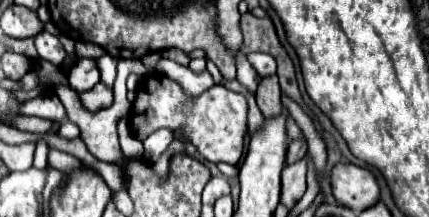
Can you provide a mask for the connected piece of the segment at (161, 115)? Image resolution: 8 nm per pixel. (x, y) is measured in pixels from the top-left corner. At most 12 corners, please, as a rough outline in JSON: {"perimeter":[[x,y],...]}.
{"perimeter":[[152,73],[138,85],[132,135],[182,127],[212,163],[238,163],[244,95],[214,85],[188,99]]}

